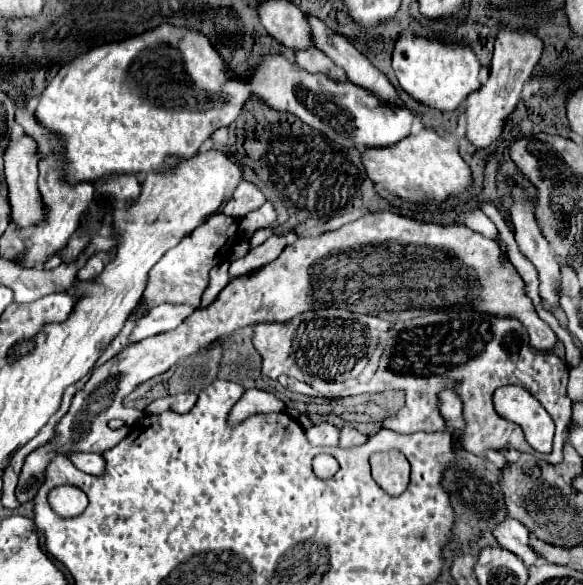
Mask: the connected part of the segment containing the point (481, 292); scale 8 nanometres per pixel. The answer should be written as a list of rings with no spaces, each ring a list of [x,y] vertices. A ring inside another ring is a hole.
[[[390,211],[364,215],[364,217],[356,219],[354,223],[340,227],[338,231],[330,231],[330,233],[314,237],[314,239],[296,239],[272,263],[268,263],[248,275],[242,275],[238,279],[232,279],[210,307],[196,309],[174,331],[160,333],[156,337],[148,337],[136,345],[128,345],[116,357],[112,357],[102,367],[98,367],[92,373],[92,377],[86,381],[86,385],[80,389],[80,393],[76,393],[68,413],[62,417],[62,421],[58,425],[58,433],[60,433],[62,441],[52,441],[52,445],[46,445],[46,451],[36,449],[26,457],[24,467],[20,471],[18,487],[16,487],[18,499],[30,501],[36,495],[36,489],[44,481],[44,467],[48,465],[48,461],[54,455],[58,455],[58,453],[66,455],[68,451],[104,453],[106,449],[110,449],[112,445],[122,441],[128,435],[128,431],[112,431],[108,427],[108,421],[116,419],[116,417],[124,417],[124,421],[128,421],[132,425],[132,421],[136,421],[140,417],[134,409],[120,407],[122,399],[128,393],[132,393],[136,385],[144,383],[160,373],[166,373],[178,359],[196,355],[198,351],[210,347],[220,337],[226,337],[242,327],[256,325],[256,323],[270,323],[270,321],[286,323],[300,313],[316,309],[316,305],[332,305],[332,301],[336,301],[336,277],[352,277],[352,305],[356,305],[356,309],[372,309],[372,305],[384,305],[384,301],[420,301],[420,297],[428,297],[428,293],[432,293],[432,311],[452,311],[452,309],[462,307],[462,311],[482,311],[482,313],[498,315],[502,319],[518,319],[530,335],[530,345],[538,351],[550,351],[558,339],[556,339],[554,331],[538,317],[532,299],[524,291],[526,283],[522,281],[522,277],[516,271],[510,271],[510,261],[504,257],[502,251],[506,251],[504,243],[500,249],[498,243],[468,229],[466,225],[444,227],[444,225],[434,225],[434,223],[420,223],[420,221],[390,213]],[[360,247],[362,247],[362,265],[326,265],[324,263],[328,255],[354,253]]]

